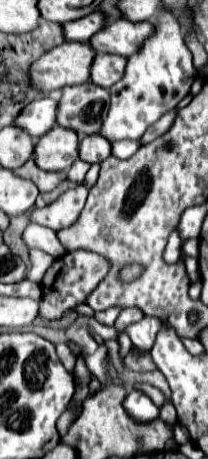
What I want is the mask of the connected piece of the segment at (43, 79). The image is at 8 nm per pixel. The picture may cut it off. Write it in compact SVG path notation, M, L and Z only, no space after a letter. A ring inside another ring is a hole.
M65 42L43 54L31 66L31 82L43 94L49 94L55 88L83 84L89 80L93 58L95 50L89 42Z

